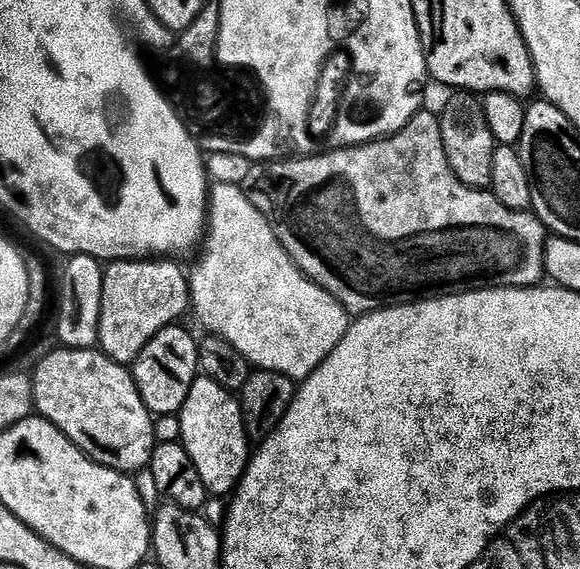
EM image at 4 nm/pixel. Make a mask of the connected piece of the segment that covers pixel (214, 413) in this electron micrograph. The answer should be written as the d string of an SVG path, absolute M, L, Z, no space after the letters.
M199 378L194 381L192 390L184 402L180 419L181 447L186 447L183 448L185 455L189 456L196 470L200 470L200 478L204 478L207 493L211 497L229 497L246 473L246 466L250 463L252 455L252 441L246 435L239 397L216 382Z

